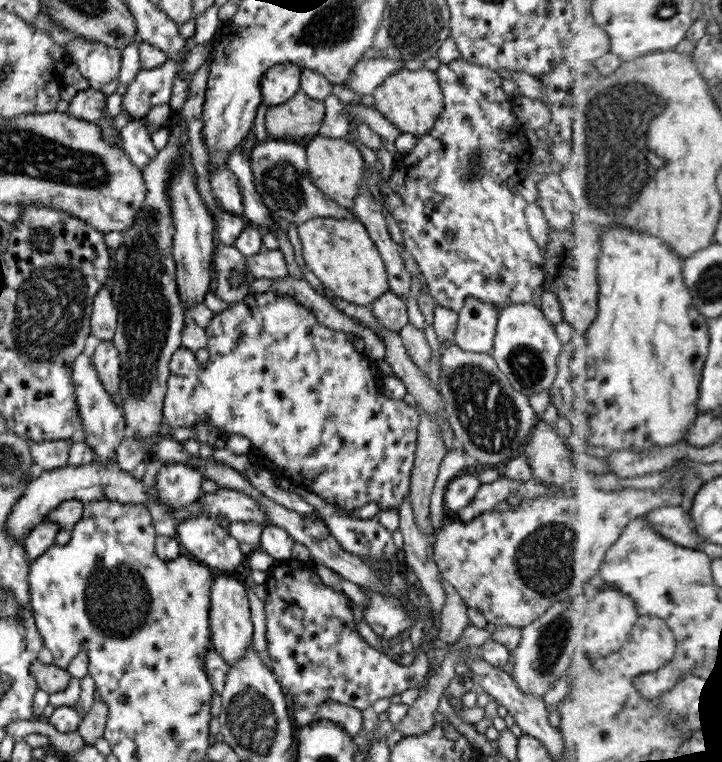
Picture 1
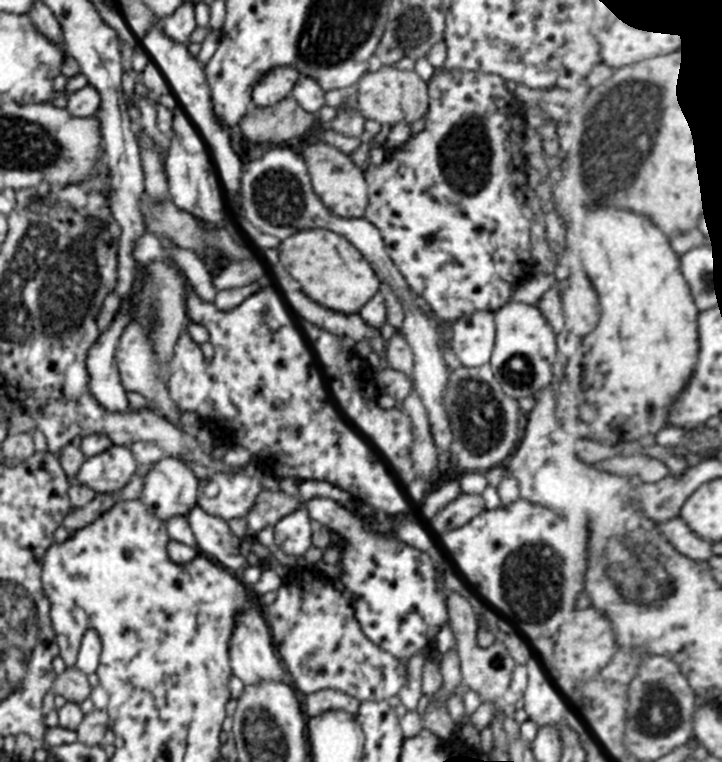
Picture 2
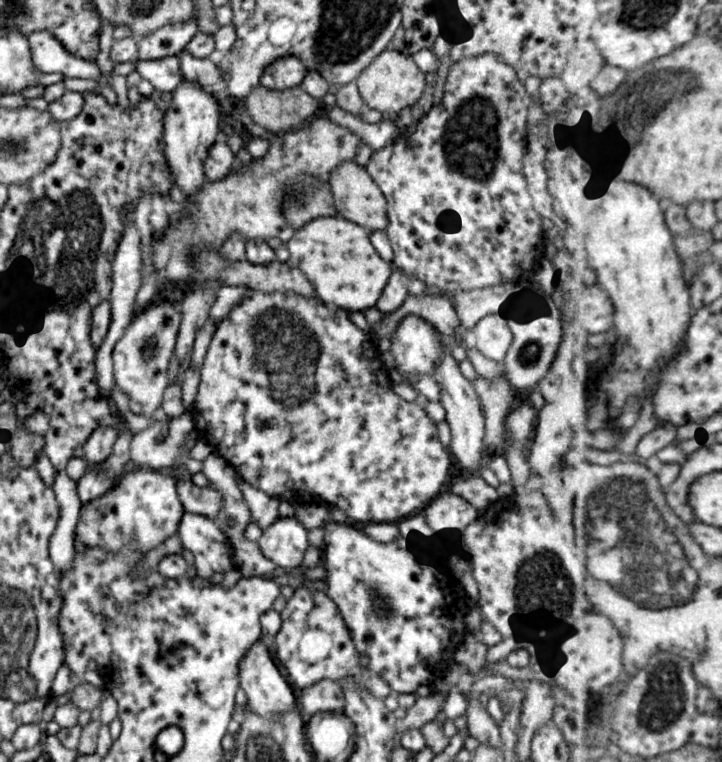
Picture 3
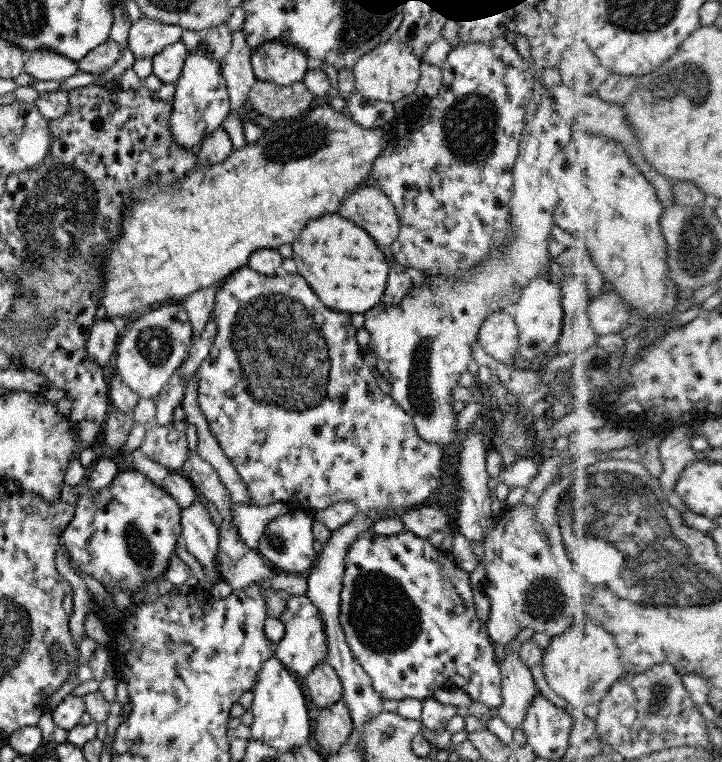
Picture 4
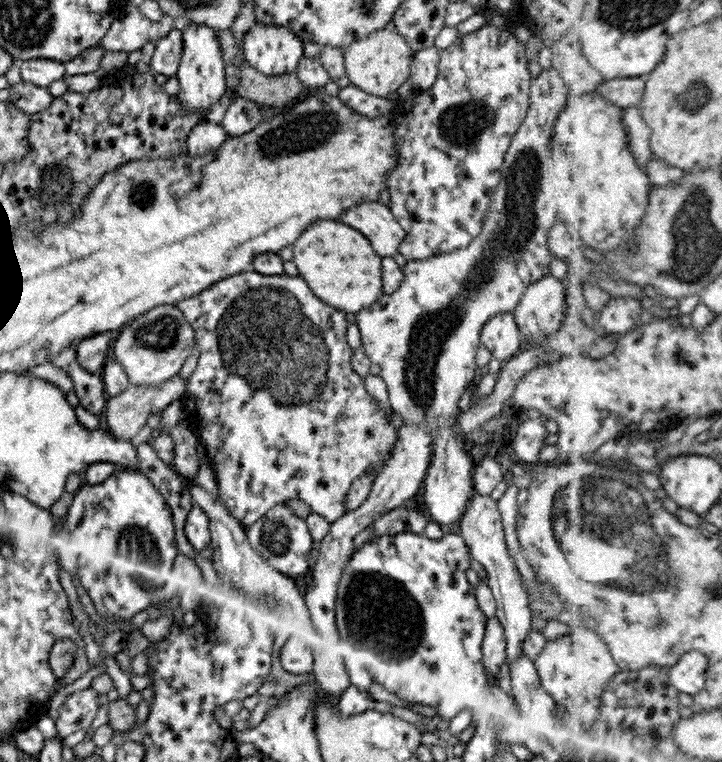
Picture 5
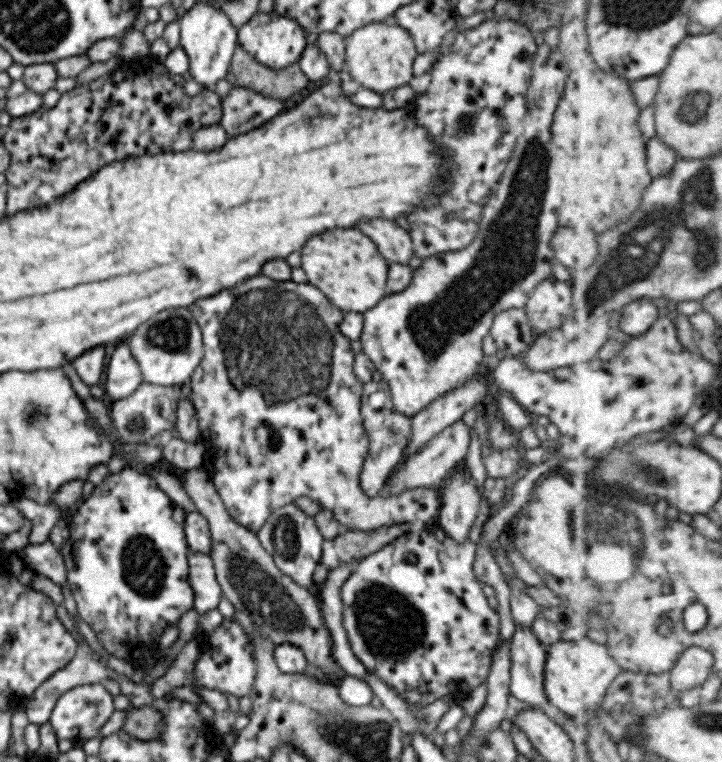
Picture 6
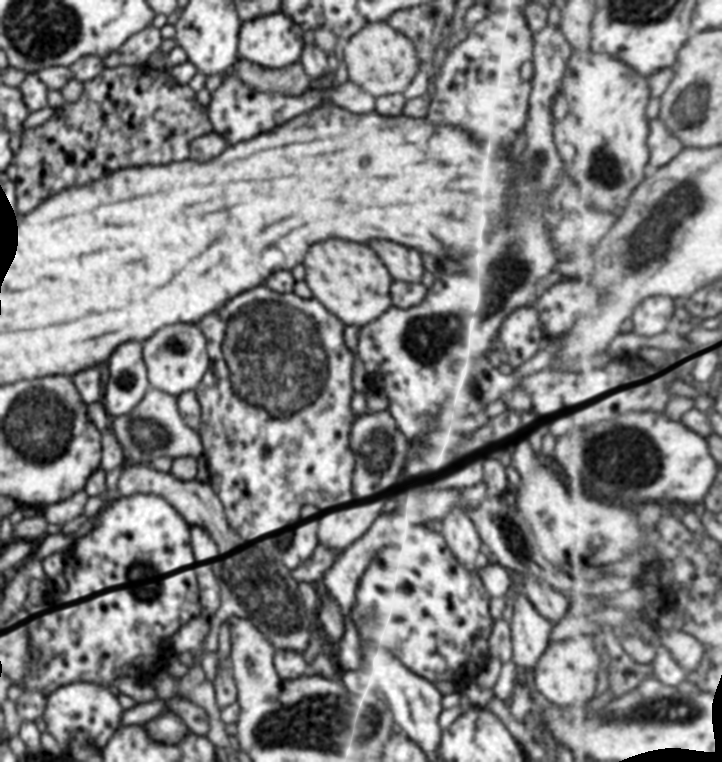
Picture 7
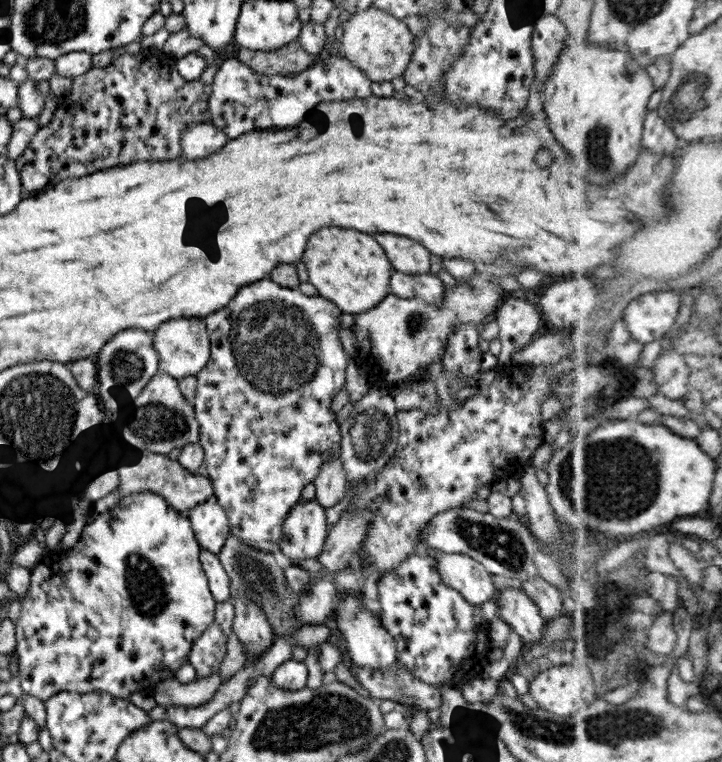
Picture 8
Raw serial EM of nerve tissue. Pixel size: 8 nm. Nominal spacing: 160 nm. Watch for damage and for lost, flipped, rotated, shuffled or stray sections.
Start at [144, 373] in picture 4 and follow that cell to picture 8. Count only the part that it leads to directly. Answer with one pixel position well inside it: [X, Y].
[182, 345]

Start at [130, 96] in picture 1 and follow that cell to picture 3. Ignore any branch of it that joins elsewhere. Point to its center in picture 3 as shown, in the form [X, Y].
[164, 75]

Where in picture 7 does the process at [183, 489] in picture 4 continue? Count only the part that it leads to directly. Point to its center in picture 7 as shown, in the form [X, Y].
[34, 443]

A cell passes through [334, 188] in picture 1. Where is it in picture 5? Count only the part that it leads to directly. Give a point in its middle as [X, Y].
[376, 222]

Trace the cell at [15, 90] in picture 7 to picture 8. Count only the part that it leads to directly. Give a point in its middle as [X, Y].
[0, 92]

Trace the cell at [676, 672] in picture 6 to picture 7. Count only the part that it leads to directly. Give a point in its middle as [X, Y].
[687, 651]

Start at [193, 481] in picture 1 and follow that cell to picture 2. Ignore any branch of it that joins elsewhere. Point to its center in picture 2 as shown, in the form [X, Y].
[170, 489]

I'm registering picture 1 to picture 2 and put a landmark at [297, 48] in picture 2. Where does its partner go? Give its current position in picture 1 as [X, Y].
[305, 43]

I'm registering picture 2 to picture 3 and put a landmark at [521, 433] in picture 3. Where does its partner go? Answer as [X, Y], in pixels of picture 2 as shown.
[511, 440]

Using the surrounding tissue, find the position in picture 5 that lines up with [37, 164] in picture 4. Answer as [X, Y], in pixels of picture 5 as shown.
[32, 162]

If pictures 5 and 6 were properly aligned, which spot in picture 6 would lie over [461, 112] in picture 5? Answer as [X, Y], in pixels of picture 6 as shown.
[466, 114]

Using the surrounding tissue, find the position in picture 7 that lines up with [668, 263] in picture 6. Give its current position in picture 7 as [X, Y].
[671, 261]

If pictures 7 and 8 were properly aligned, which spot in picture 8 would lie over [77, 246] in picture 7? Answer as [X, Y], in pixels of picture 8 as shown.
[76, 236]

